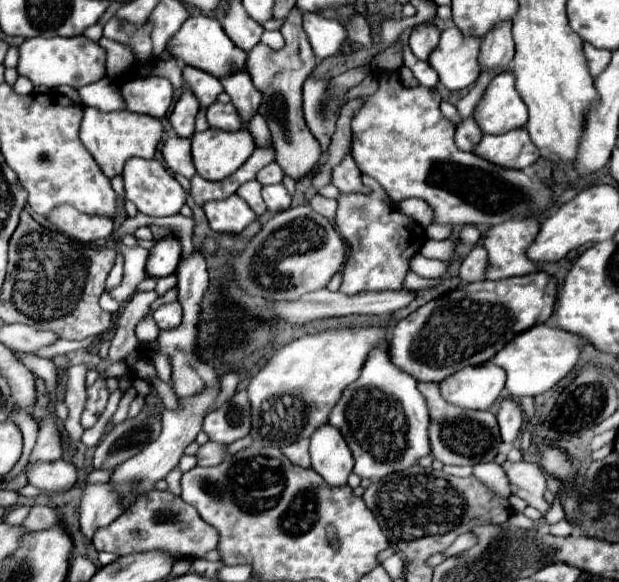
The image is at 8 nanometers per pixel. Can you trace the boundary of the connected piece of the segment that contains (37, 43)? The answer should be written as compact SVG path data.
M82 35L78 37L32 37L20 45L18 73L26 75L34 85L46 85L50 89L70 85L74 89L100 81L106 75L106 51Z

